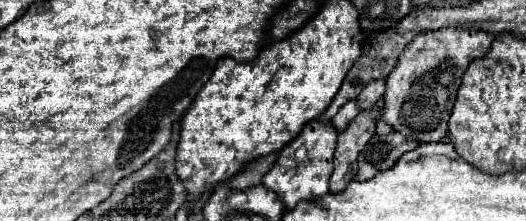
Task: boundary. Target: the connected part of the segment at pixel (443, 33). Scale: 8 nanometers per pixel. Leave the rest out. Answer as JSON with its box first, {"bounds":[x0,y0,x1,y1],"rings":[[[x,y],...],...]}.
{"bounds":[382,26,494,142],"rings":[[[444,26],[414,38],[386,80],[382,120],[392,124],[396,132],[420,142],[444,140],[462,72],[474,58],[490,50],[492,40],[494,34],[478,30],[478,26]]]}

